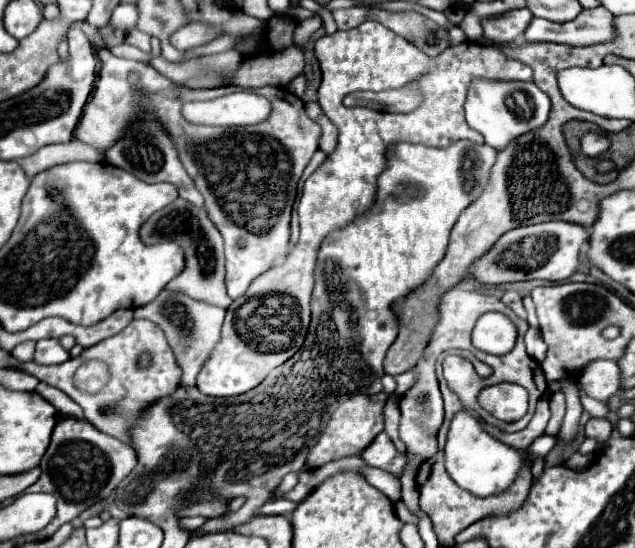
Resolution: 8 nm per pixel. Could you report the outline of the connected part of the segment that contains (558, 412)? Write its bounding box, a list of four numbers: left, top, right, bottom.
[545,392,565,436]

